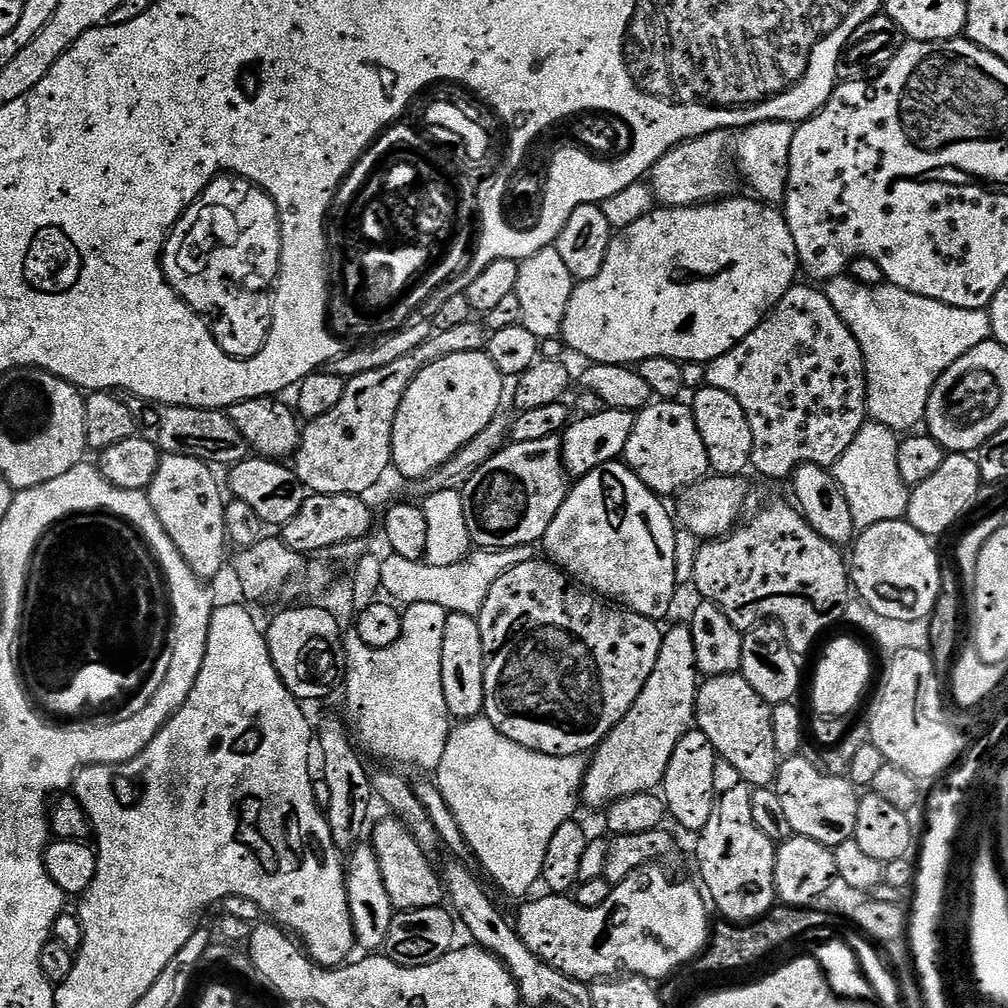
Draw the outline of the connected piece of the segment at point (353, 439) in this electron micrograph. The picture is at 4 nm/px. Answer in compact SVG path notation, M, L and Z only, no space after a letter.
M473 318L462 322L459 326L454 326L450 330L442 330L441 332L433 331L432 336L425 338L421 344L416 344L412 349L407 352L407 350L401 351L398 358L394 358L394 362L390 362L387 366L378 366L378 370L366 370L362 374L351 377L345 383L344 393L342 394L342 399L338 402L338 406L334 406L334 410L328 411L326 414L322 414L318 418L307 421L303 425L300 434L300 447L296 449L294 453L294 467L298 478L302 478L302 482L308 487L309 493L315 494L317 496L329 496L330 494L350 494L351 496L359 496L361 494L368 494L368 491L387 474L388 468L393 467L392 463L392 435L394 434L394 418L398 414L398 406L402 406L402 398L406 394L406 390L410 386L410 382L414 382L414 378L418 378L418 374L426 366L430 366L434 362L438 362L438 358L450 358L450 354L470 354L471 352L482 352L487 349L488 337L490 335L487 327L483 323L478 322L479 319Z

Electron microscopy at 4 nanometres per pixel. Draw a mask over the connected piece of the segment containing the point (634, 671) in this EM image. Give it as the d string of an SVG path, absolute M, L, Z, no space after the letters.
M543 559L522 562L522 566L506 570L506 574L502 574L502 578L498 578L494 586L490 586L490 594L486 594L486 602L478 617L486 666L483 715L502 735L518 742L523 748L529 748L532 752L541 752L547 756L579 756L596 749L607 738L608 731L632 709L638 694L642 694L642 686L646 686L646 678L650 678L650 670L654 670L654 662L658 662L658 650L664 641L664 632L657 621L637 612L631 612L626 607L617 606L585 590L563 568Z

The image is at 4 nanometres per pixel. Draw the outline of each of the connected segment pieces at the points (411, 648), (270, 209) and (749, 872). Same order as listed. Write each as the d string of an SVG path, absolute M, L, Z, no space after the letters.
M434 602L407 605L402 612L404 621L398 642L385 648L366 646L366 642L362 642L362 638L354 630L344 636L346 685L348 684L348 689L344 692L348 699L346 720L355 739L361 745L364 743L380 762L387 762L392 766L417 764L428 770L436 769L442 762L442 753L446 751L450 731L448 703L442 692L442 638L448 614L446 609Z
M221 174L211 180L206 191L172 227L172 233L164 243L165 278L195 312L210 321L212 336L228 356L249 360L266 346L272 329L274 289L280 279L283 245L280 211L272 196L252 180L235 174Z
M717 759L714 770L716 805L710 814L710 822L695 837L696 860L700 863L703 887L711 903L728 922L759 920L772 911L777 903L774 866L777 845L754 822L754 810L750 810L753 789L730 766L730 762Z

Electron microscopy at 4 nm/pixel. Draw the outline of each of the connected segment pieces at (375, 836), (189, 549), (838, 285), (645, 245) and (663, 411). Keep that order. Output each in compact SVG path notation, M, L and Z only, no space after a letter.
M397 818L384 820L372 832L370 843L376 849L386 882L386 894L390 894L393 909L405 912L411 908L435 908L445 899L441 877L434 869L433 861L422 854L422 846L414 840L414 834Z
M177 452L161 455L157 472L146 489L150 506L154 506L154 514L158 514L173 546L188 568L204 582L212 582L223 570L224 547L230 544L224 517L226 496L221 481L219 484L208 468L211 467L196 456L183 456Z
M836 275L822 290L862 346L868 375L868 415L897 434L911 433L912 427L924 420L928 399L941 374L962 354L991 337L991 315L984 310L946 306L941 300L922 298L887 282L871 288L849 276Z
M735 196L721 199L719 202L680 207L656 206L645 216L638 218L638 222L619 229L612 237L610 250L606 254L606 262L600 273L594 278L581 280L575 285L569 305L566 306L562 331L562 337L567 347L572 352L574 350L578 355L585 356L585 361L593 364L636 366L646 358L665 356L671 360L698 362L706 366L712 360L717 360L719 356L729 352L734 346L738 346L738 342L742 342L742 338L746 338L746 334L753 332L768 315L770 309L797 283L796 272L798 273L800 268L800 259L798 250L794 246L794 234L790 234L790 226L779 207L759 198L747 200L744 196Z
M657 399L641 408L636 413L634 430L630 430L630 442L624 447L623 463L661 498L675 497L710 472L706 442L702 442L702 434L698 434L698 422L691 407L680 403L679 399Z

